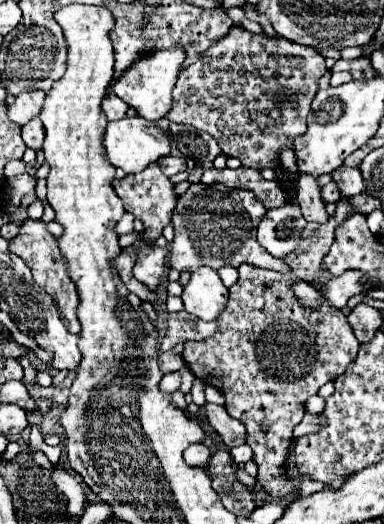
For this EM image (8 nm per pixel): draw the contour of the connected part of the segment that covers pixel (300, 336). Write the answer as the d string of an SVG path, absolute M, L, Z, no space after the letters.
M338 201L336 207L338 207L336 215L330 217L328 223L324 225L308 223L302 231L300 245L294 249L294 253L282 259L292 269L292 273L284 275L254 265L240 265L238 281L230 289L228 303L224 311L216 317L216 325L218 325L216 333L204 341L184 343L182 357L188 369L198 379L222 391L222 395L226 397L226 411L230 413L230 417L246 425L246 443L254 453L252 461L258 465L256 479L262 485L262 489L272 497L286 497L294 493L294 481L286 475L286 463L288 463L288 447L292 443L292 429L302 421L306 413L304 403L308 401L308 397L316 395L324 383L340 377L346 371L346 367L356 359L360 347L358 339L348 327L346 315L340 309L332 307L324 297L316 309L308 309L296 299L292 291L292 285L296 281L306 281L312 287L322 285L324 281L322 259L334 241L334 229L336 225L340 225L340 221L344 221L344 217L354 213L348 201Z

